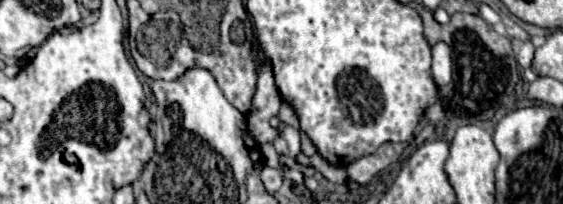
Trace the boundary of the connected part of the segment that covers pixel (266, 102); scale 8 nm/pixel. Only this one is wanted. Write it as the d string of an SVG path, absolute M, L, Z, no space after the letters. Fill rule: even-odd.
M268 62L262 64L260 76L258 76L258 88L254 94L254 104L248 114L248 130L256 138L256 142L273 142L282 132L270 125L270 118L278 114L280 110L280 94L274 84L272 66Z

